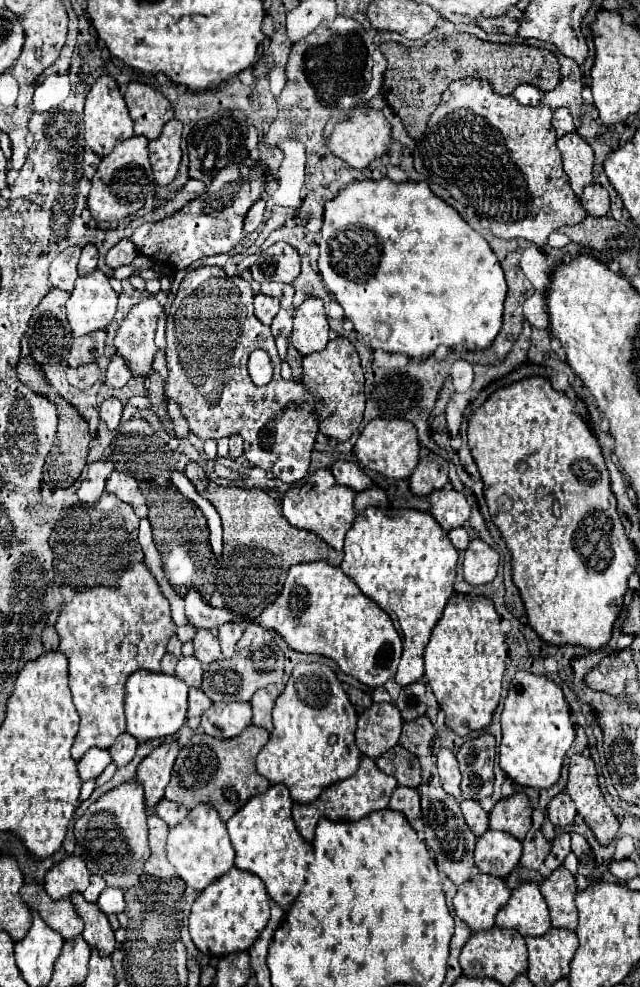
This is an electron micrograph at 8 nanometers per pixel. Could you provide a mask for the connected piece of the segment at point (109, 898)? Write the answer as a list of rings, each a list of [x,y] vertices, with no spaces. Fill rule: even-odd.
[[[106,887],[98,899],[98,909],[104,915],[110,913],[122,913],[124,911],[124,899],[122,899],[122,889],[114,889],[114,887]]]

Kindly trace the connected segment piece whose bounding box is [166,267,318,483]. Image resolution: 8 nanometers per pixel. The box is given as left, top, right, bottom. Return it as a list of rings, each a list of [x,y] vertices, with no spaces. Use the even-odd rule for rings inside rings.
[[[198,267],[184,275],[166,321],[166,397],[180,405],[190,431],[198,439],[222,439],[238,433],[244,437],[244,457],[252,465],[270,471],[284,483],[296,483],[310,467],[310,453],[318,433],[318,415],[314,411],[314,399],[304,385],[292,379],[284,381],[280,377],[280,357],[276,353],[274,335],[268,325],[262,325],[256,319],[252,299],[254,293],[250,283],[242,277],[228,277],[220,267]],[[254,349],[264,349],[272,357],[274,377],[266,387],[256,387],[246,369],[248,357]]]

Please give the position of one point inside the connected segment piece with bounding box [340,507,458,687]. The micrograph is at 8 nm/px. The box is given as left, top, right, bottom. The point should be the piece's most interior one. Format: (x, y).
(405, 564)

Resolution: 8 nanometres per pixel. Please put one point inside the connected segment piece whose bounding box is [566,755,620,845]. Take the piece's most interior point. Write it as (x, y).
(582, 786)

